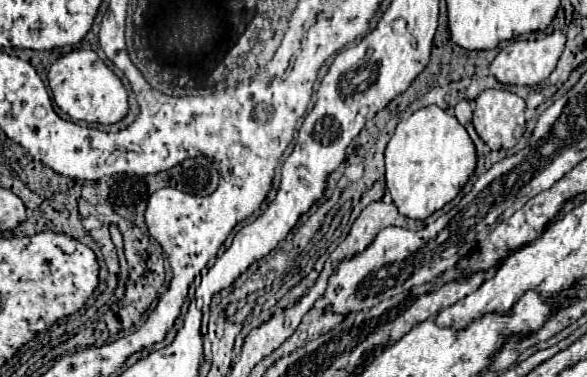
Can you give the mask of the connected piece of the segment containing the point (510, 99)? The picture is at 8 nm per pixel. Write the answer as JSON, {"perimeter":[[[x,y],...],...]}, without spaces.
{"perimeter":[[[483,90],[475,100],[473,126],[491,150],[509,150],[525,132],[525,100],[507,90]]]}

